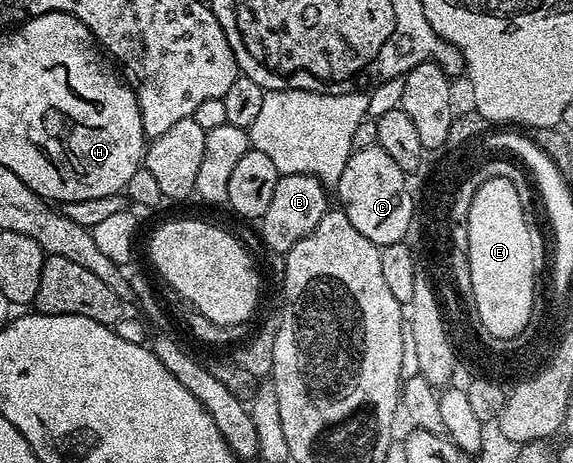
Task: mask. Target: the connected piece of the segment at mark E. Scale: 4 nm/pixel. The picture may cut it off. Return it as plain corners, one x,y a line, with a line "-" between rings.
506,174
485,181
475,193
465,220
467,270
473,285
478,316
497,333
519,331
529,309
529,284
541,275
539,243
527,224
523,199

